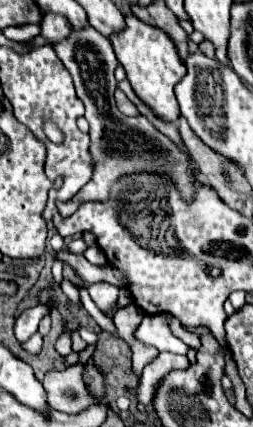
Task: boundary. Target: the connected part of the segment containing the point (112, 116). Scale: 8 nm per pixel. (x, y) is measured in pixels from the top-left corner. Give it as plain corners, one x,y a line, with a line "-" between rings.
92,26
82,28
82,32
74,32
68,38
60,42
50,42
48,38
34,38
32,46
44,46
50,44
62,64
68,68
74,80
74,88
78,98
86,106
86,120
90,122
90,152
94,158
94,176
92,180
78,192
70,202
57,202
59,213
63,217
68,217
75,212
84,200
106,200
110,196
110,186
114,184
116,178
132,174
132,172
156,172
156,174
166,174
170,176
182,196
190,200
194,196
194,184
190,184
190,164
186,164
188,154
182,152
170,138
160,134
144,116
124,116
118,112
116,102
114,102
114,90
116,90
116,78
114,78
114,68
118,66
118,60
114,56
112,44
106,36
102,36
98,30

